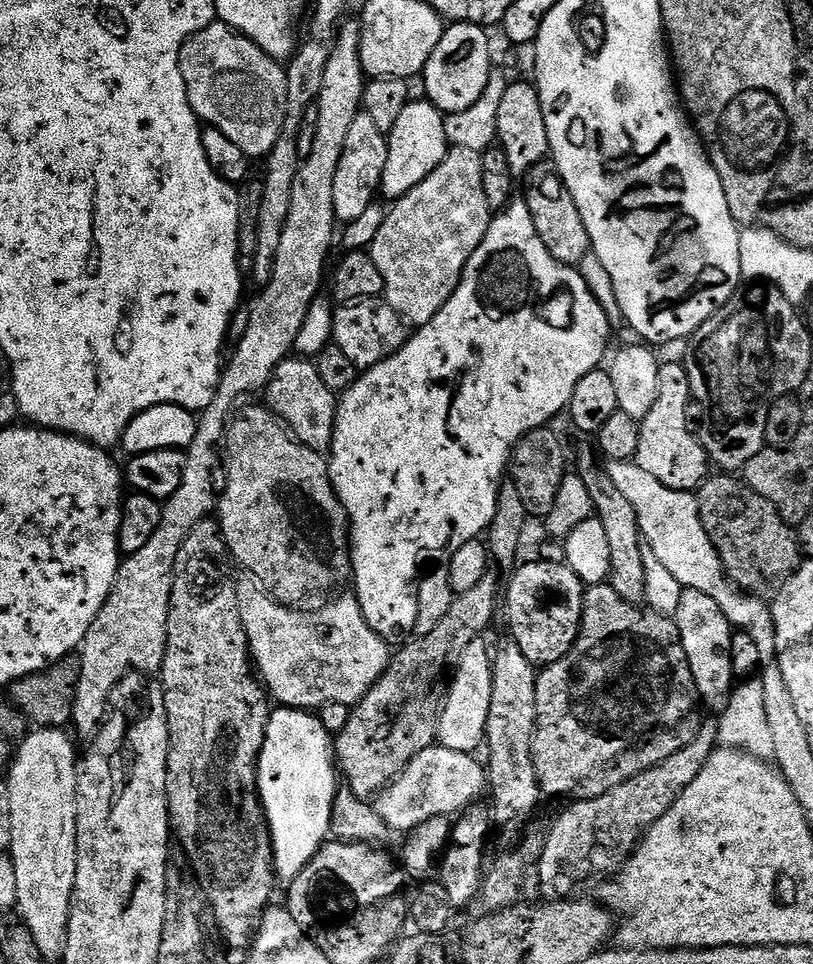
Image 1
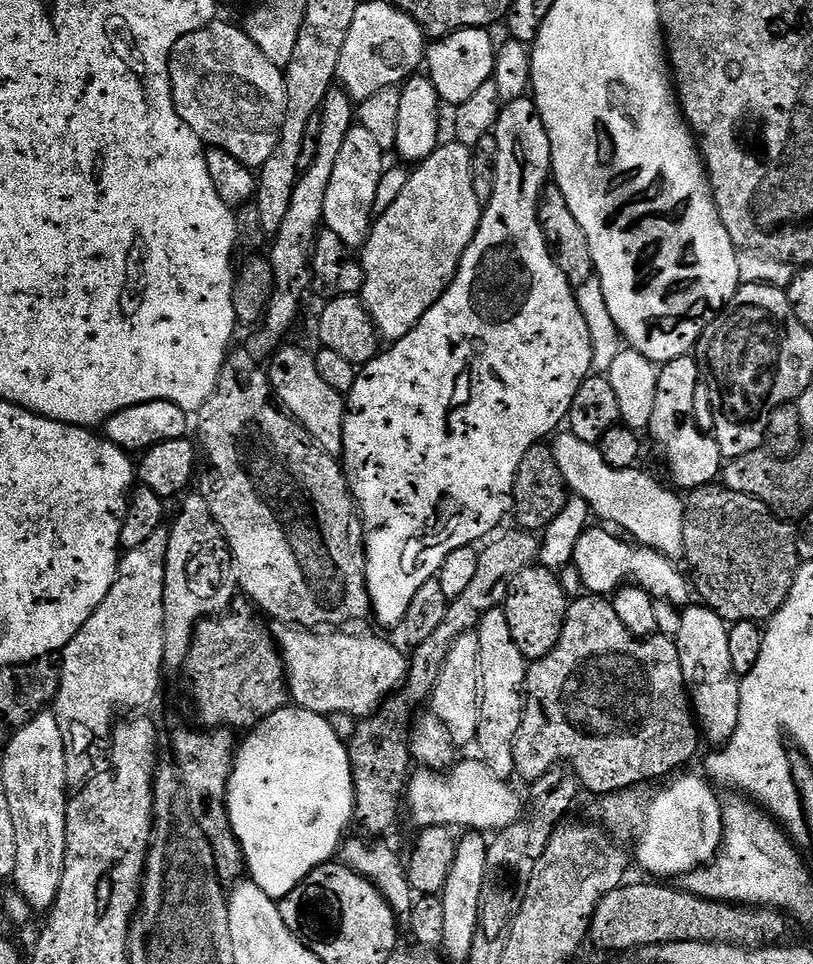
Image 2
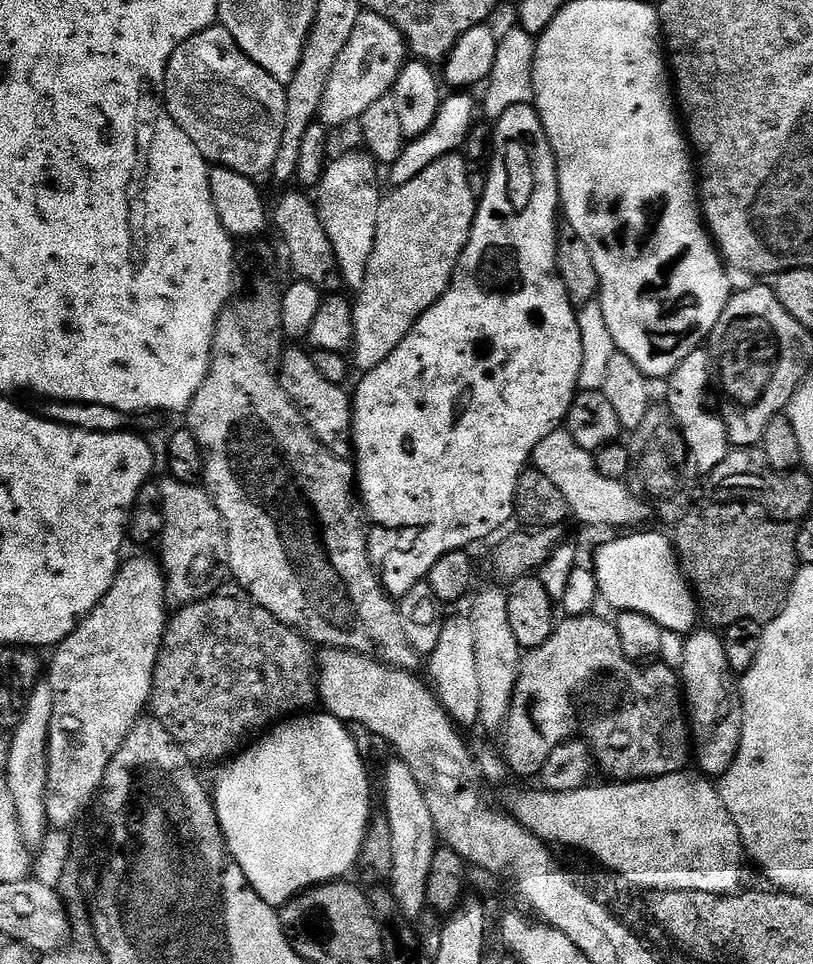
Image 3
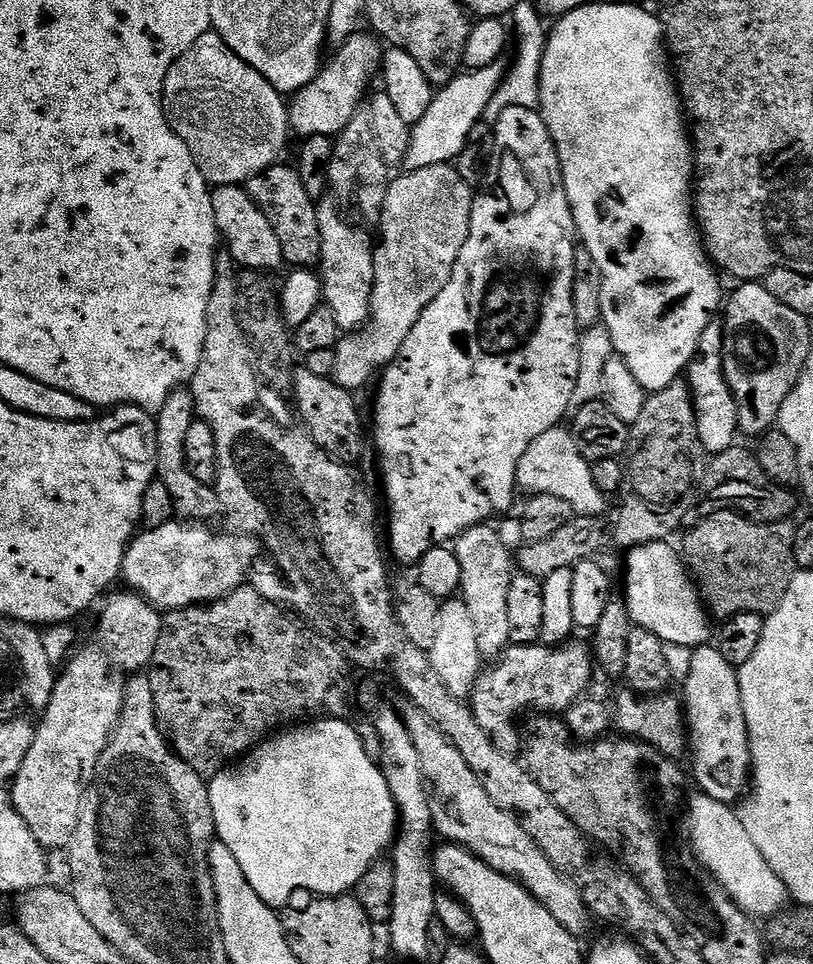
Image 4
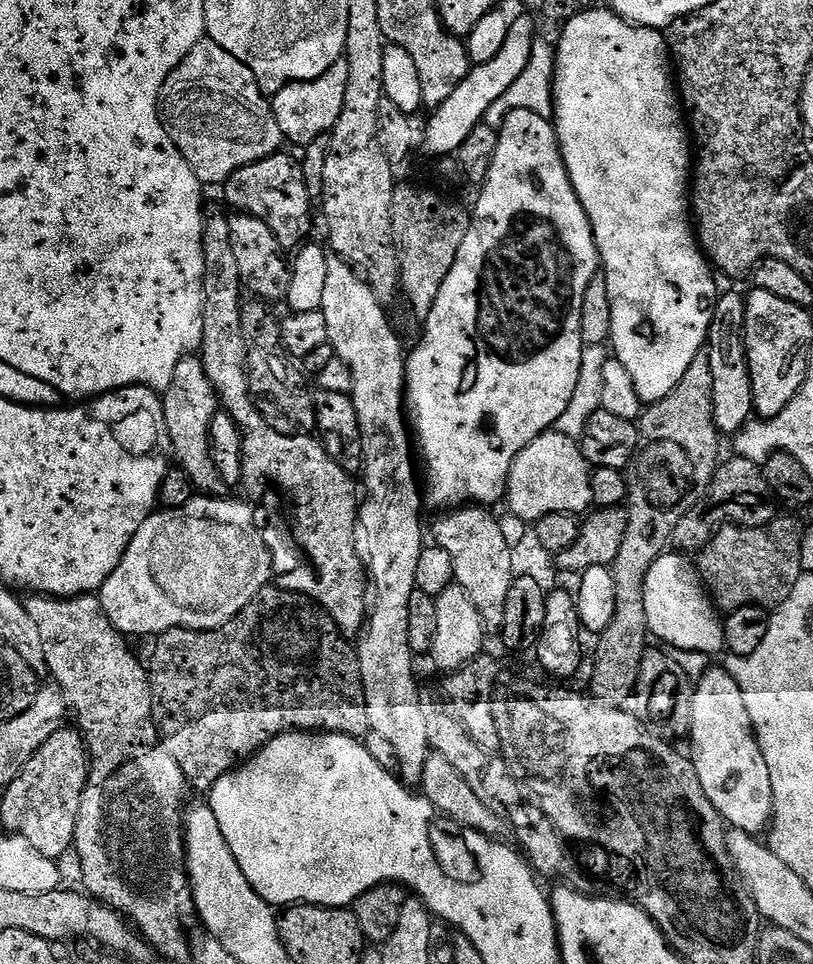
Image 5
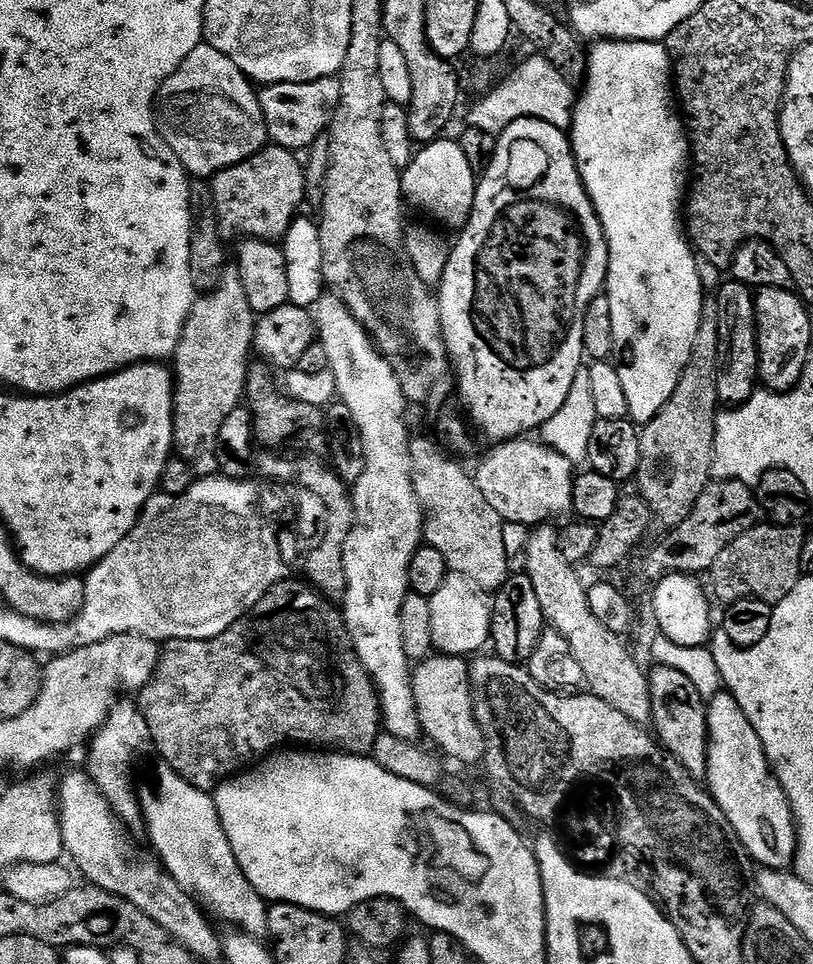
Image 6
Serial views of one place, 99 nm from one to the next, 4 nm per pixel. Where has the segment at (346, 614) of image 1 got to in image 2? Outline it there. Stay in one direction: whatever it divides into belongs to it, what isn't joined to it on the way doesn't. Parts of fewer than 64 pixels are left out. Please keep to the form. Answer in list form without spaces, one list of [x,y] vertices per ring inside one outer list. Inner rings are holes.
[[[277,623],[276,646],[288,674],[290,700],[320,716],[336,712],[367,718],[403,685],[409,657],[380,636],[351,636],[348,630],[309,630]]]

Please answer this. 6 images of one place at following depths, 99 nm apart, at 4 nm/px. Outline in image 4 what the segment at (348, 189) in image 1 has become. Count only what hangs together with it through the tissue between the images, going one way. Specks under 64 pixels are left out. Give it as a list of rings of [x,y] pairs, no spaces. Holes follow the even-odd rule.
[[[321,203],[316,210],[322,238],[318,275],[323,285],[323,303],[334,314],[334,322],[340,327],[341,333],[347,334],[363,328],[368,322],[374,290],[374,244],[371,239],[368,241],[362,229],[355,228],[339,212],[339,207],[336,208]]]

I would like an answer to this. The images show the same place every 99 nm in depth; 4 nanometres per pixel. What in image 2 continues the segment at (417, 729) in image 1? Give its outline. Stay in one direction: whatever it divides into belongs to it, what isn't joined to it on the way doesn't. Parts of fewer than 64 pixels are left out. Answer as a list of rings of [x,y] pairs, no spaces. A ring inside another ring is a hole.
[[[527,530],[515,531],[508,532],[505,536],[497,535],[495,539],[488,542],[493,544],[485,543],[483,545],[485,548],[479,549],[478,571],[474,574],[469,588],[449,603],[446,618],[442,618],[442,626],[438,626],[438,630],[434,630],[434,634],[430,634],[426,642],[415,645],[411,649],[408,674],[402,687],[389,696],[371,716],[361,719],[357,723],[354,738],[347,741],[356,795],[354,820],[357,825],[360,823],[365,828],[361,829],[369,837],[383,837],[385,835],[383,832],[390,831],[400,816],[402,797],[405,795],[406,785],[414,768],[410,729],[417,715],[416,707],[419,704],[429,703],[438,678],[442,674],[446,654],[450,654],[450,646],[454,646],[454,642],[458,642],[462,634],[475,632],[486,613],[503,605],[505,598],[508,597],[510,582],[514,582],[514,578],[518,578],[522,570],[531,568],[537,563],[541,537]]]

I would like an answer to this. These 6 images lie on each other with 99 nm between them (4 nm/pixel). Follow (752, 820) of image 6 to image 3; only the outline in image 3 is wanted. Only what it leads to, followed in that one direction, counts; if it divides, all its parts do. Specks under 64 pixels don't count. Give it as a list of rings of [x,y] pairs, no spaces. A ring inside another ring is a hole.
[[[696,630],[691,633],[684,641],[684,661],[678,670],[679,675],[682,677],[682,691],[684,693],[684,702],[686,705],[686,715],[690,721],[690,739],[694,745],[694,760],[698,765],[699,771],[709,778],[719,778],[726,774],[726,770],[730,770],[730,766],[734,762],[734,758],[738,754],[738,746],[742,738],[742,722],[744,721],[744,707],[740,705],[740,689],[738,687],[737,677],[734,675],[730,662],[726,662],[726,650],[724,649],[724,641],[721,633],[716,630],[707,630],[708,632],[700,632]]]

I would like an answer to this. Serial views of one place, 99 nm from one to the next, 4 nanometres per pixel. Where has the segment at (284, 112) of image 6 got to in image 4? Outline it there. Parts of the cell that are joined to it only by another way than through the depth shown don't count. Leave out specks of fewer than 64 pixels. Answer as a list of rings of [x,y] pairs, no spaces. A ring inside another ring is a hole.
[[[357,30],[344,45],[335,49],[333,56],[336,57],[329,64],[327,61],[312,82],[291,97],[288,104],[288,123],[295,135],[297,132],[300,138],[310,136],[335,138],[358,114],[361,106],[365,103],[364,91],[367,90],[372,75],[375,72],[377,75],[382,68],[381,41],[375,35],[365,32]]]

